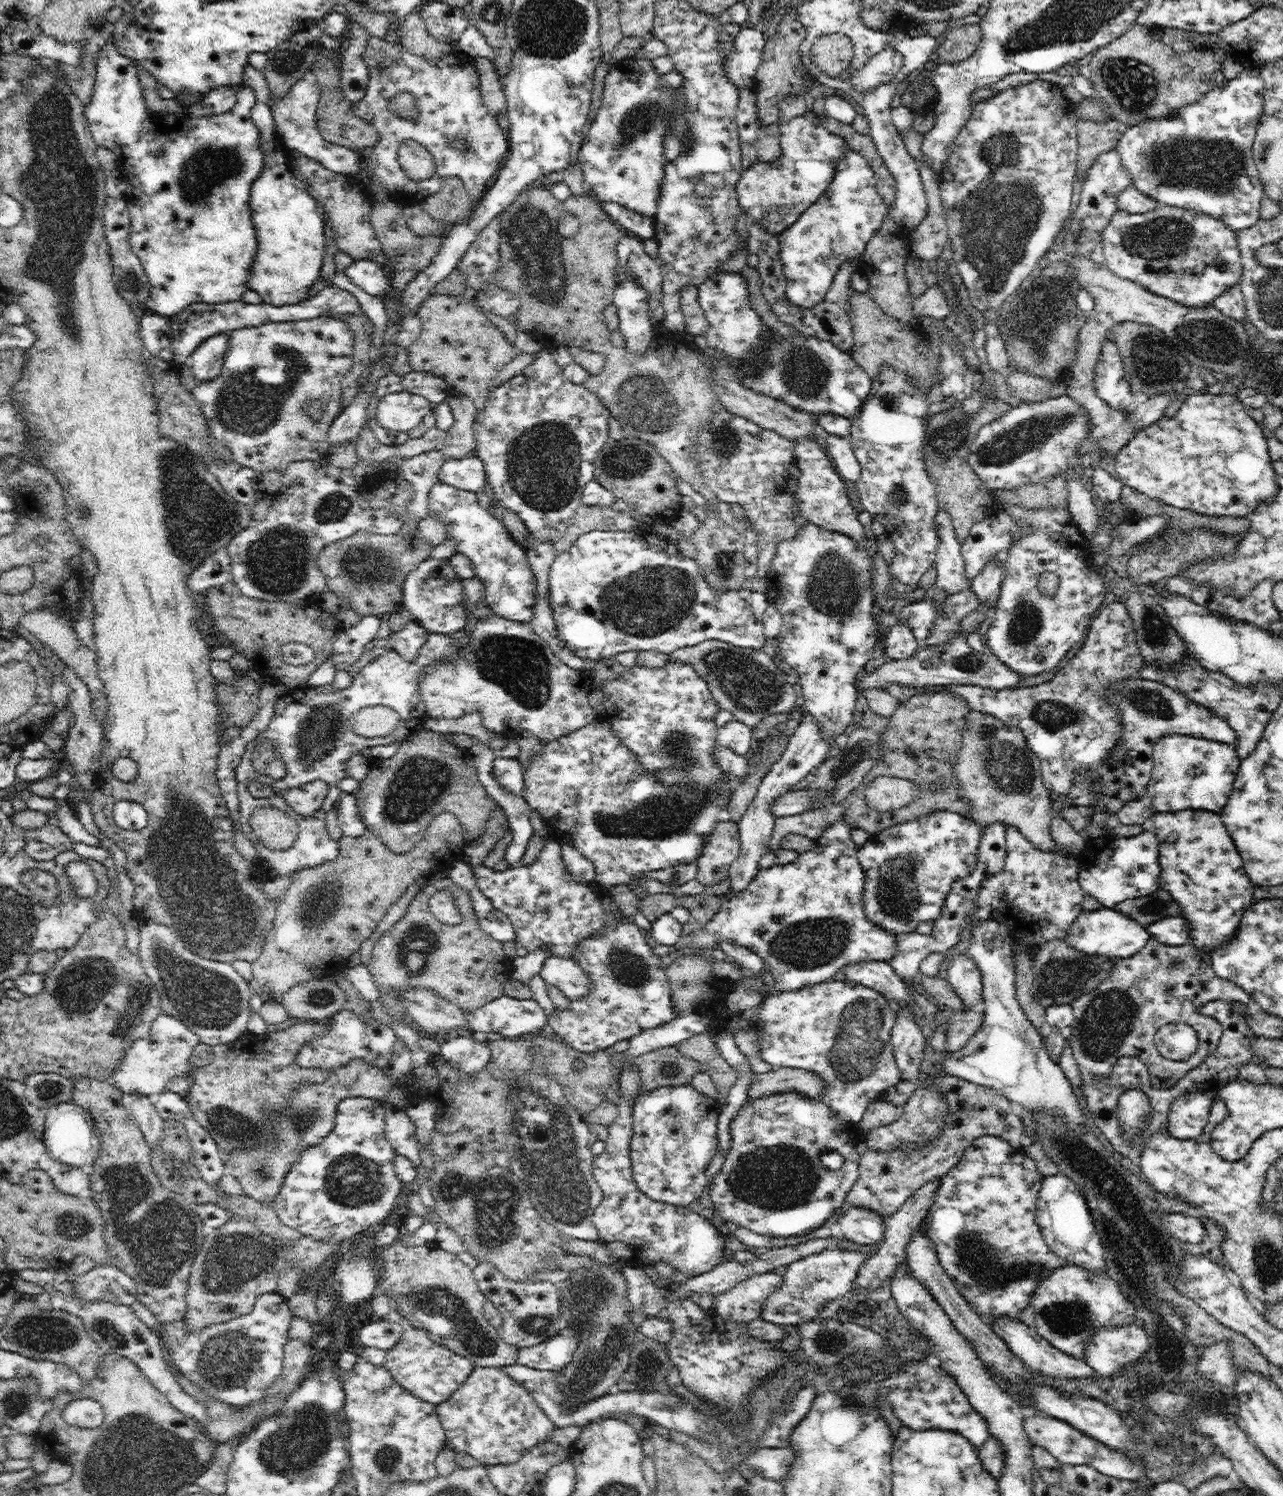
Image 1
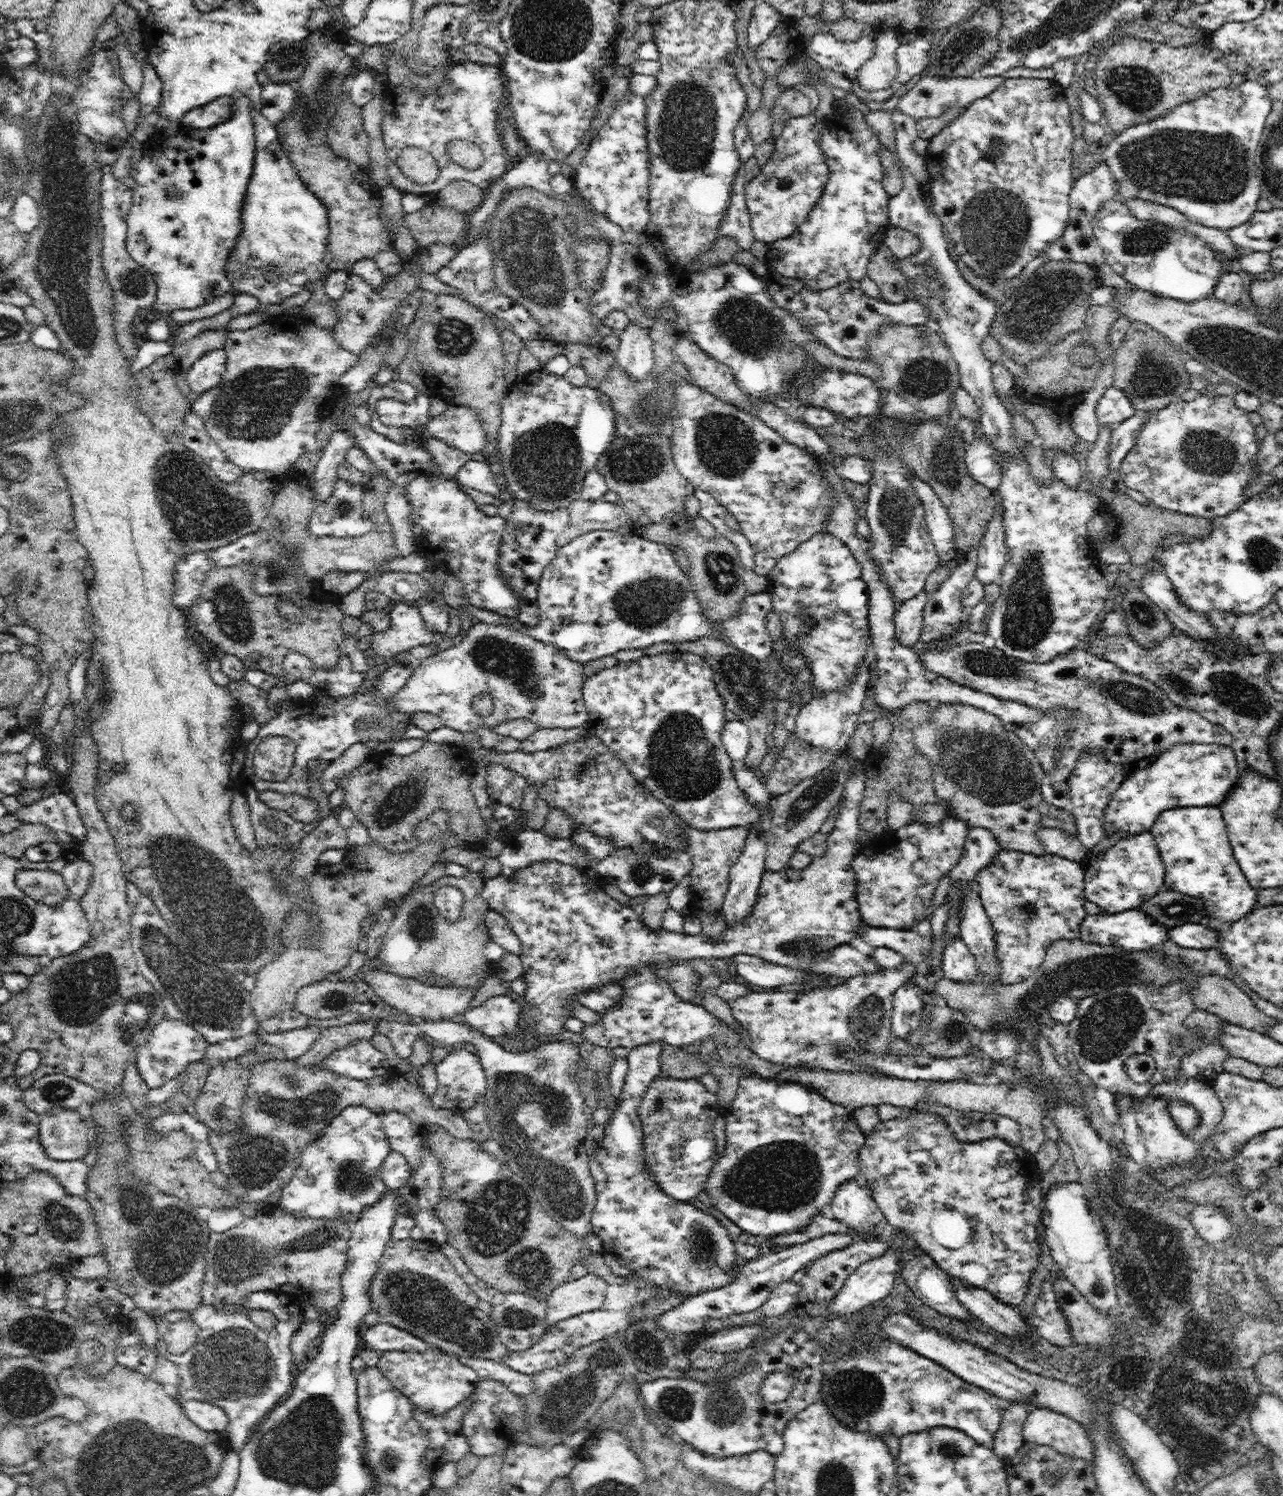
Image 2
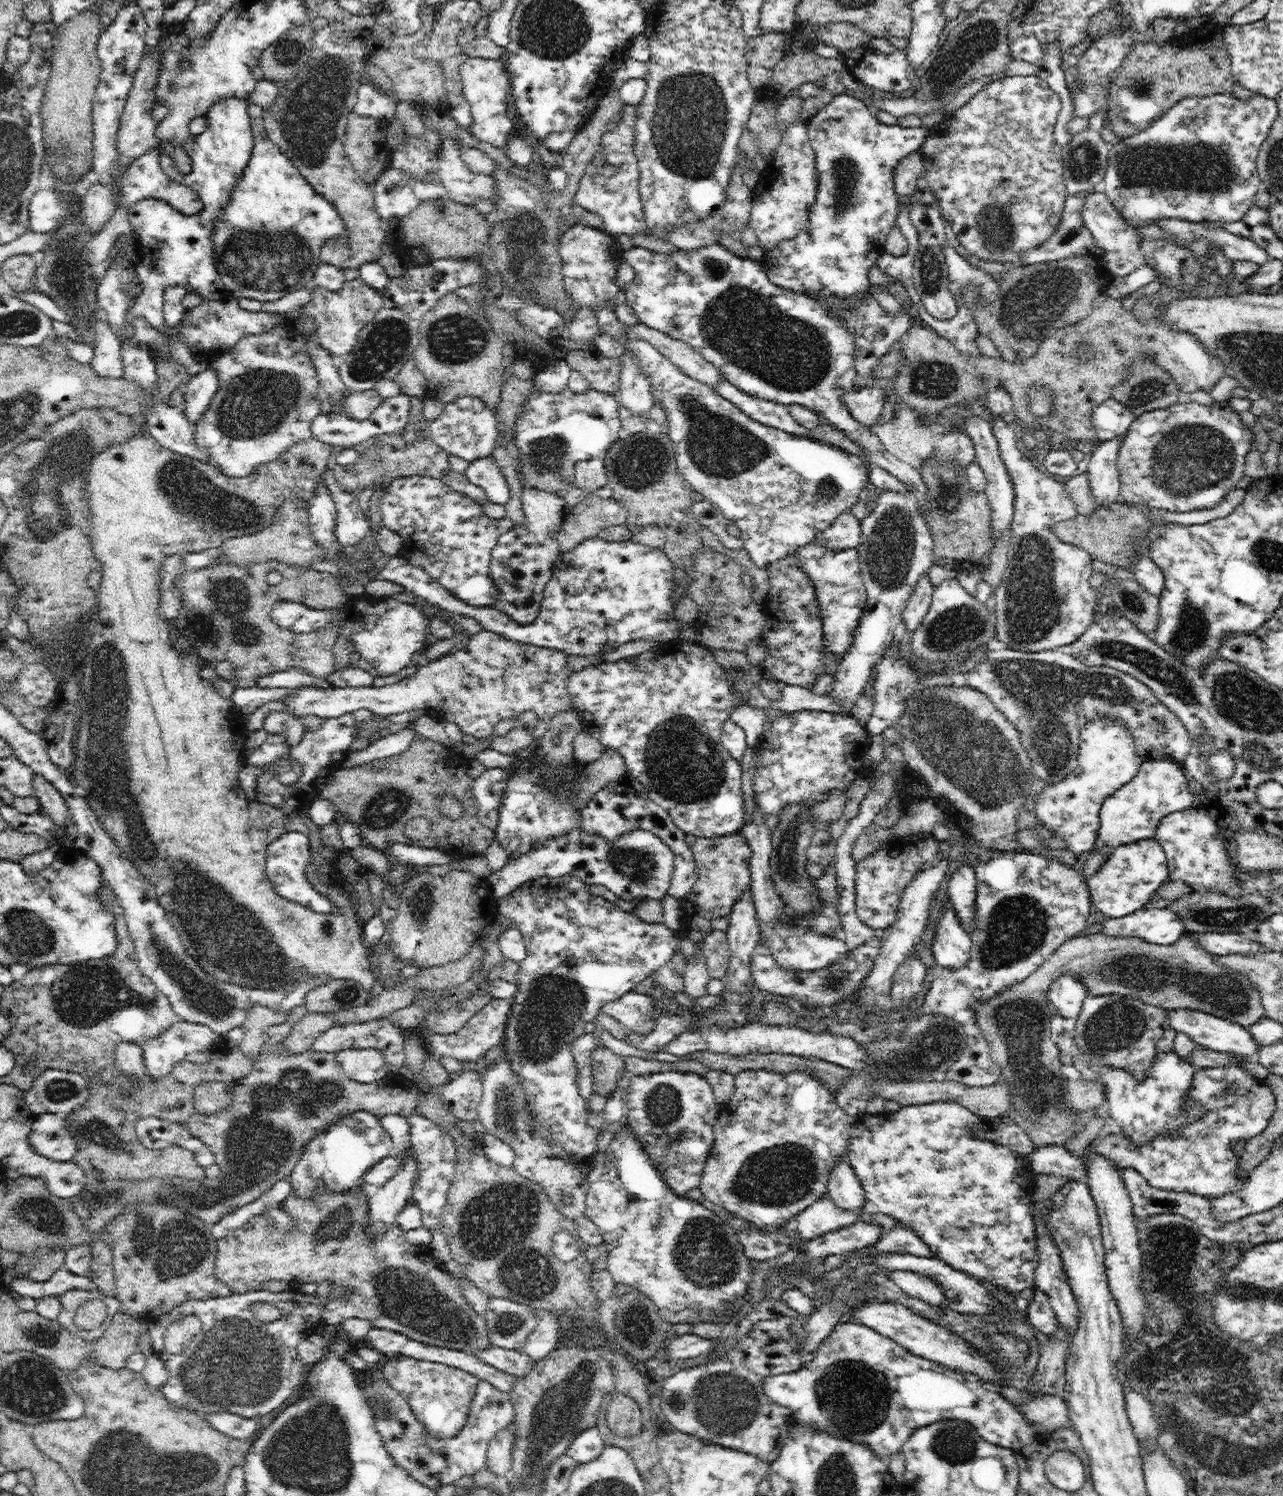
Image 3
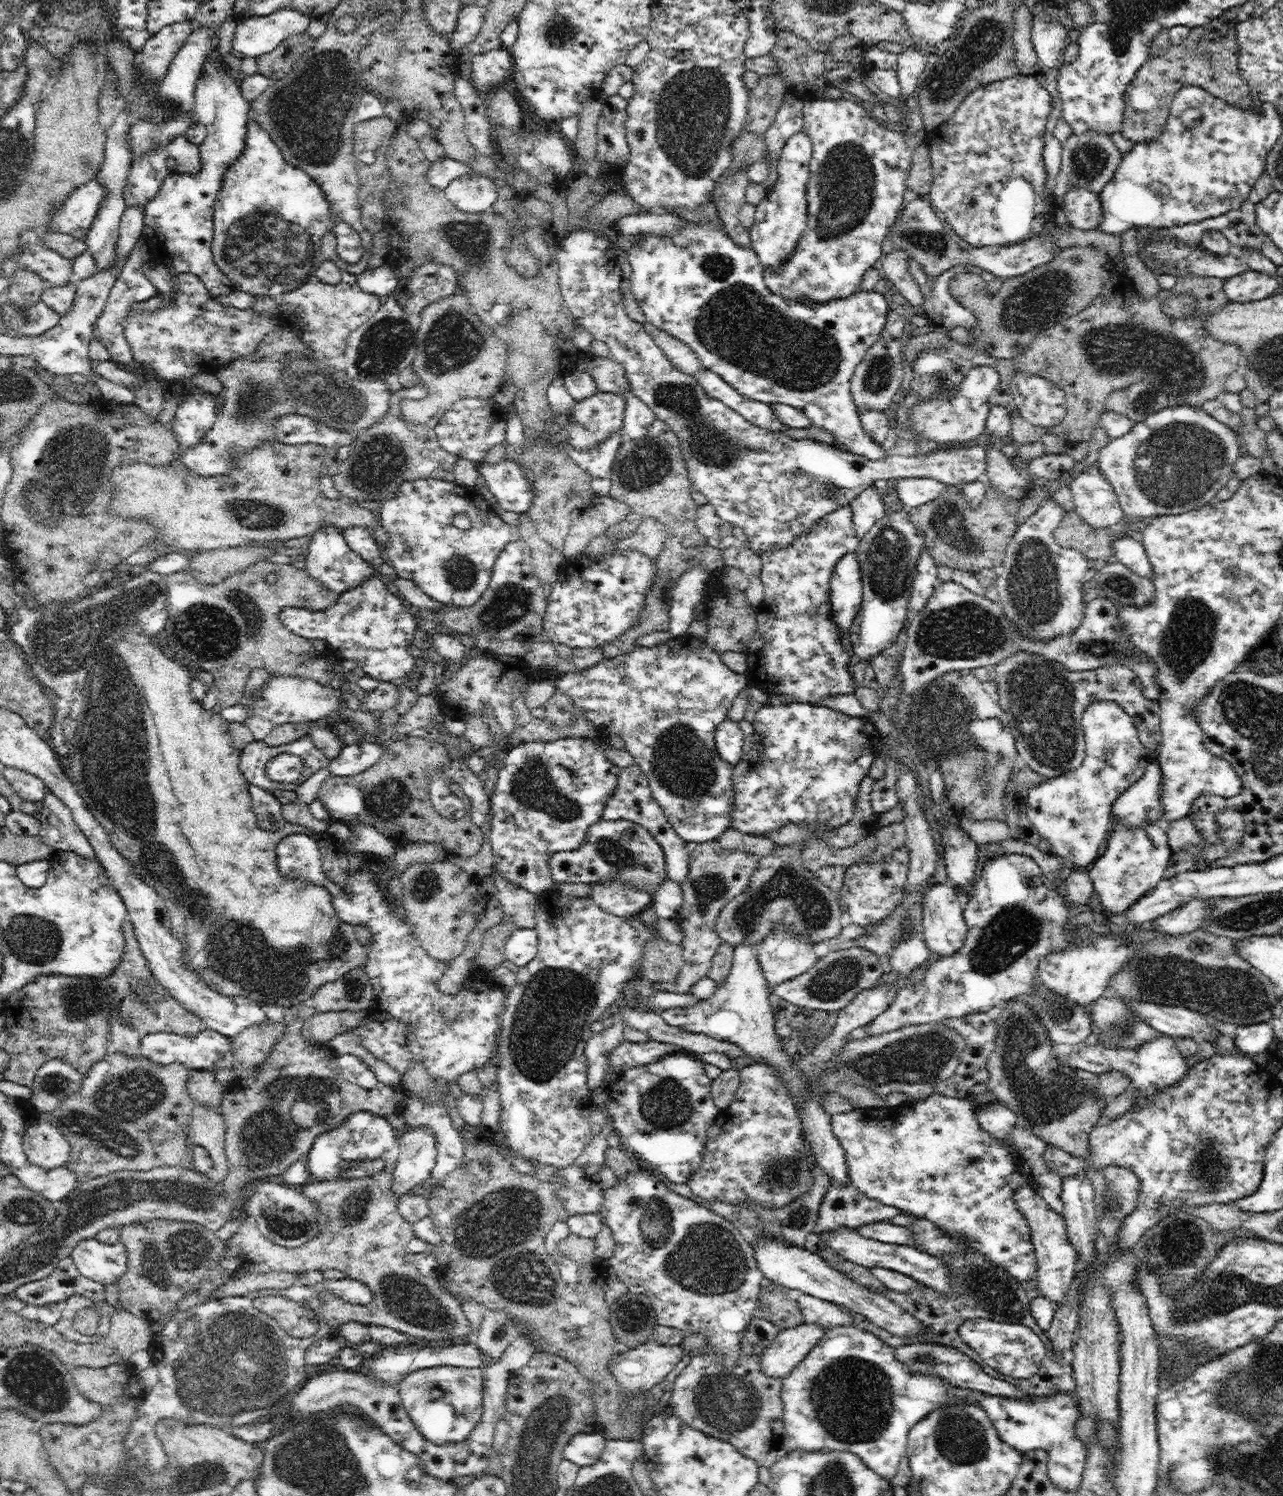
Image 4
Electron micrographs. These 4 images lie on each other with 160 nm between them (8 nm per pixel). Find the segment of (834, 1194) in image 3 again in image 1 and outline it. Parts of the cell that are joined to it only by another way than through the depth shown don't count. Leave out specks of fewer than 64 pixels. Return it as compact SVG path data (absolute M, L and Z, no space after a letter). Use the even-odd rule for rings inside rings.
M866 1207L845 1208L836 1223L844 1238L865 1245L880 1243L886 1230L882 1215Z

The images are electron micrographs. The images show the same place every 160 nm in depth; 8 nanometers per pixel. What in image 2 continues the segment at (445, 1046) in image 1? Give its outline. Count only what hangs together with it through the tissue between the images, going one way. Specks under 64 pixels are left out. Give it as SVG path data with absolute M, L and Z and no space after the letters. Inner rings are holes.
M451 1046L448 1048L448 1056L436 1065L436 1076L438 1077L438 1088L432 1096L432 1105L435 1108L449 1109L454 1113L460 1114L461 1111L468 1111L473 1108L487 1092L487 1079L480 1058L472 1050Z

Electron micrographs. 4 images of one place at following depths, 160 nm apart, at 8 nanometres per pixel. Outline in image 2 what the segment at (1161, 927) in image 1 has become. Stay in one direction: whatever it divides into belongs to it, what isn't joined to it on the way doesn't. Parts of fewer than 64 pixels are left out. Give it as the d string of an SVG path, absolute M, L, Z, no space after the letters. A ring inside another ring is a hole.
M1192 922L1180 924L1176 928L1168 930L1168 940L1184 948L1196 948L1198 950L1216 947L1218 932L1206 924L1194 924Z

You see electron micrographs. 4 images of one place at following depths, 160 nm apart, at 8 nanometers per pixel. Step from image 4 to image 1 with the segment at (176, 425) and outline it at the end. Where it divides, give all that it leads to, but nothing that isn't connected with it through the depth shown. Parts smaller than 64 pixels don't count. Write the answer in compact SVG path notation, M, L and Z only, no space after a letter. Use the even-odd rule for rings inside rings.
M228 333L216 334L200 342L198 348L191 354L192 373L199 382L214 380L222 373L228 342Z

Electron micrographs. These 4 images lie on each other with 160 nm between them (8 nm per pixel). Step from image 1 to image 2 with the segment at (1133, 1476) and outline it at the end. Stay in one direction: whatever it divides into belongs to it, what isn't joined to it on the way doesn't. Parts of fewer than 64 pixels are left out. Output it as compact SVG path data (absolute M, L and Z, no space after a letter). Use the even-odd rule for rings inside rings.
M1044 1406L1036 1407L1026 1417L1022 1434L1025 1441L1048 1445L1056 1452L1093 1464L1094 1441L1089 1437L1087 1429L1058 1411Z

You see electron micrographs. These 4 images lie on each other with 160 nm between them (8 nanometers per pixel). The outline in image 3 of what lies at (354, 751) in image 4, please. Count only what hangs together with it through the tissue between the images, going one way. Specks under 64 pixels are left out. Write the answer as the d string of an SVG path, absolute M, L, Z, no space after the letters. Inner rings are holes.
M404 726L398 732L382 735L380 739L370 743L363 751L349 751L345 759L340 762L339 767L350 768L368 764L372 760L386 758L405 751L416 734L413 727Z

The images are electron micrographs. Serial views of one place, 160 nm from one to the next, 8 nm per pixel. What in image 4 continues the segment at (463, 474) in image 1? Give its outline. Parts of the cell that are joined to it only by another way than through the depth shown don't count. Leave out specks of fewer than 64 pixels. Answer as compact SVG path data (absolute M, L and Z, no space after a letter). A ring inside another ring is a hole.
M482 461L478 474L484 478L488 488L497 498L500 508L517 513L526 513L532 506L534 493L528 487L528 479L522 473L522 467L516 461L490 464Z

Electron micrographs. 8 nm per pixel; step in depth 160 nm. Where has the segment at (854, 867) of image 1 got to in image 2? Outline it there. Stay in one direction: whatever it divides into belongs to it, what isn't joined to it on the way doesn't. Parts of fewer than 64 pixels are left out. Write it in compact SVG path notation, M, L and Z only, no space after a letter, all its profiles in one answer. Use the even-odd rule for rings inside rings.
M858 761L857 767L854 772L850 775L850 778L846 781L845 789L843 790L844 798L840 802L838 813L836 814L836 822L834 822L834 830L830 834L826 835L827 850L824 856L814 857L811 863L805 869L793 869L791 867L786 870L780 870L780 872L772 872L771 870L765 870L762 875L760 886L758 886L758 898L756 898L756 904L752 908L752 912L748 914L748 918L742 922L742 924L726 924L726 930L718 936L718 938L707 938L702 932L701 935L690 935L685 932L675 933L670 932L664 927L659 929L648 928L643 923L643 919L634 913L634 910L628 905L620 904L615 901L606 891L603 890L603 883L598 882L592 878L586 877L586 874L572 866L571 864L562 864L554 860L540 860L540 862L534 862L522 870L516 872L514 878L504 878L501 873L493 878L484 878L484 888L482 888L482 896L488 901L488 906L491 910L499 912L506 920L510 923L510 927L514 931L514 934L520 939L521 952L519 957L523 964L523 977L526 979L527 985L525 993L523 994L526 1004L529 1008L525 1008L531 1016L531 1020L535 1022L534 1027L527 1027L524 1031L524 1036L527 1037L527 1041L523 1042L530 1049L536 1046L536 1043L551 1042L556 1040L556 1037L560 1032L567 1030L564 1027L564 1018L570 1017L570 1000L576 1000L576 994L580 992L586 992L586 990L596 990L600 986L606 986L610 982L620 983L620 980L624 980L628 974L635 974L640 970L640 966L648 966L648 964L657 967L659 964L671 964L672 962L686 961L692 958L704 958L706 960L713 961L717 958L734 957L736 954L749 954L750 956L759 956L768 962L772 962L775 965L782 965L788 967L794 967L796 969L804 969L809 971L809 964L813 958L825 957L833 948L843 944L850 944L852 938L859 937L859 928L864 925L862 917L859 915L858 901L856 894L856 879L854 869L852 868L851 862L856 858L862 847L862 832L859 828L859 806L863 800L863 792L865 789L865 782L868 779L869 774L861 766L862 762Z

